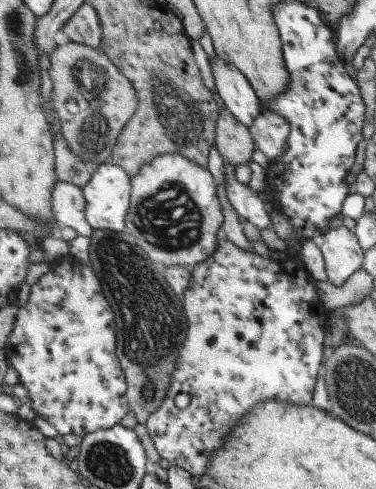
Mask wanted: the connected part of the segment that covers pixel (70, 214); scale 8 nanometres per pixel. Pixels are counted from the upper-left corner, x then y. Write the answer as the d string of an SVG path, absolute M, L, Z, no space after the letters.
M59 181L54 186L53 215L61 226L74 229L77 236L93 236L94 229L87 221L87 202L84 190L71 182Z

